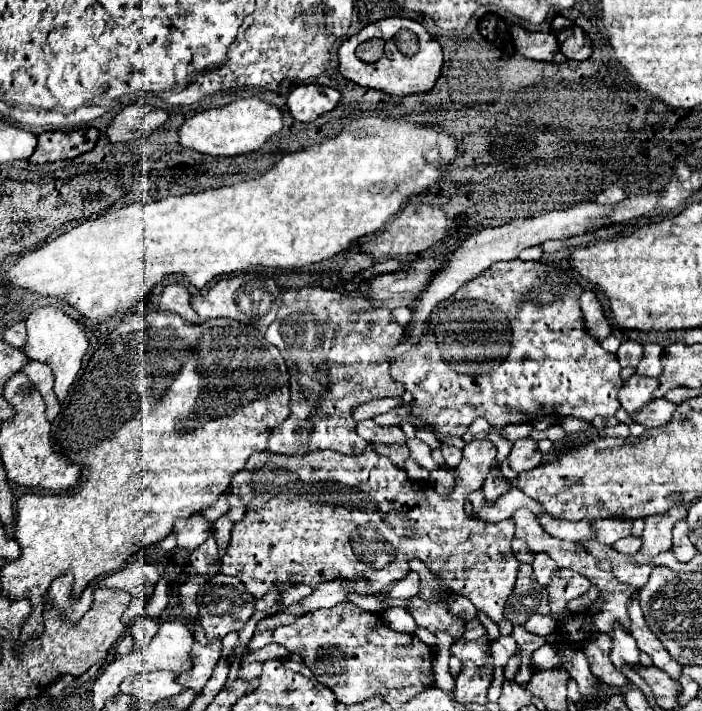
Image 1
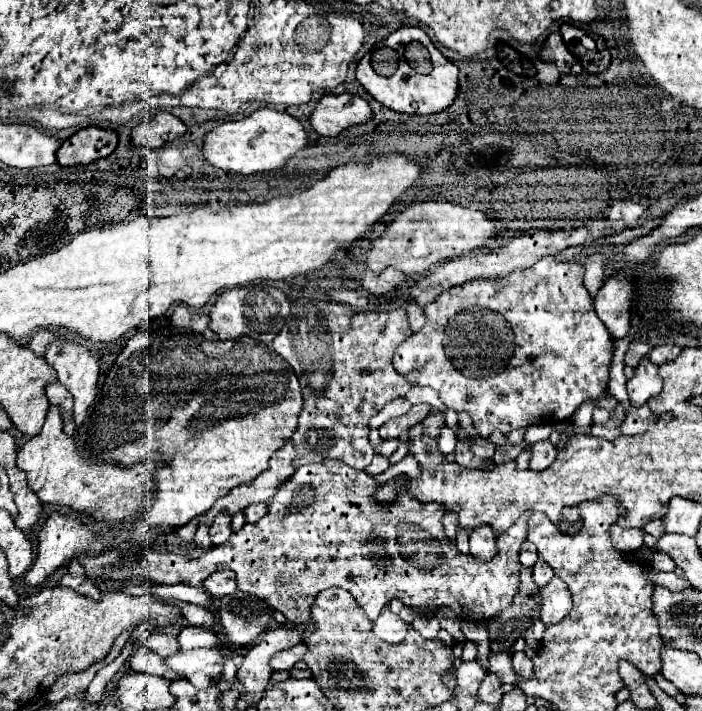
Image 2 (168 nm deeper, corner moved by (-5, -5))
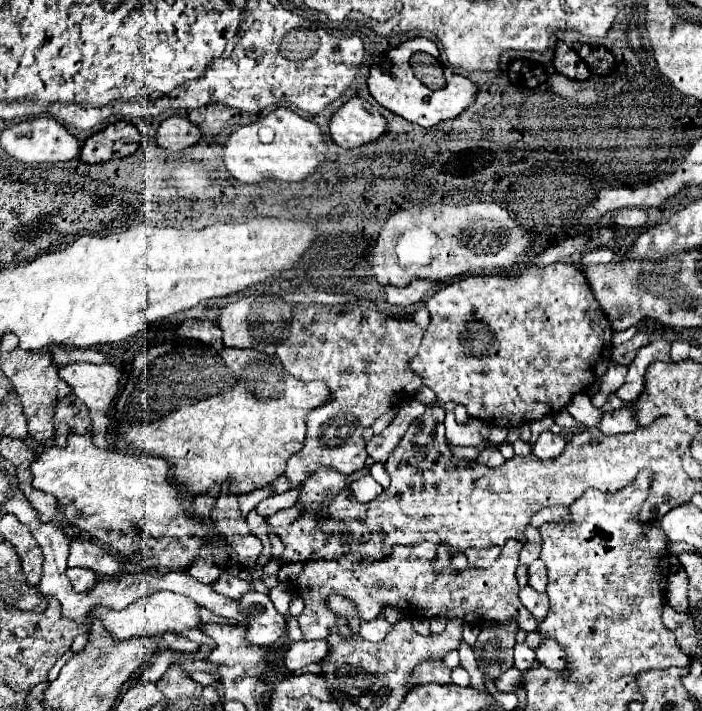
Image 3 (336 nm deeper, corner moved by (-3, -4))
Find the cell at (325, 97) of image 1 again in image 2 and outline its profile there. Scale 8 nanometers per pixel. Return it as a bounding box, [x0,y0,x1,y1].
[309,94,371,136]

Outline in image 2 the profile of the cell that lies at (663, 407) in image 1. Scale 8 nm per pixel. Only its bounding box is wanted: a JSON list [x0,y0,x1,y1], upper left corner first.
[621,404,657,436]

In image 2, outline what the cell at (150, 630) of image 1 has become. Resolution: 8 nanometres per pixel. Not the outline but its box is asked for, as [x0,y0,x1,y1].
[147,632,177,656]

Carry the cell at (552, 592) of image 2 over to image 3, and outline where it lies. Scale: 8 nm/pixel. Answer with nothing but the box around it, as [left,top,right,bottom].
[519,585,549,621]

